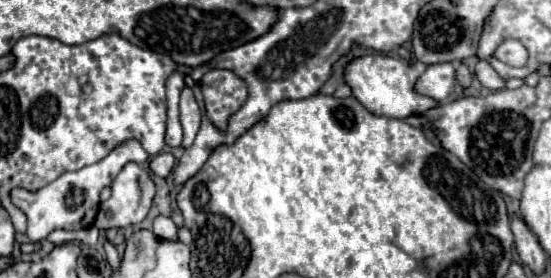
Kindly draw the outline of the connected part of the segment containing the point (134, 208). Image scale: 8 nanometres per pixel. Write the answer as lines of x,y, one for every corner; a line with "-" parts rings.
129,162
113,180
109,200
101,202
95,226
99,230
107,228
127,228
139,224
151,208
155,196
155,184
147,170

